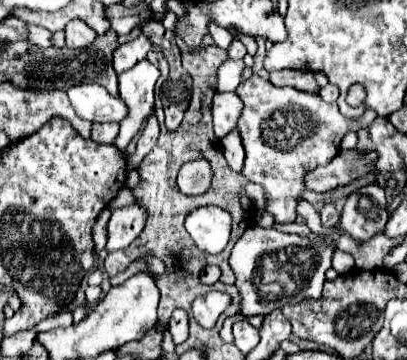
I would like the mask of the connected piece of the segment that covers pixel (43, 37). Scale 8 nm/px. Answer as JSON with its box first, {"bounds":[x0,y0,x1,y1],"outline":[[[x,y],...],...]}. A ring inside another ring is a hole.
{"bounds":[27,24,53,48],"outline":[[[27,24],[27,27],[28,27],[27,41],[29,43],[32,43],[44,48],[53,46],[52,42],[50,41],[50,37],[52,36],[52,33],[50,31],[33,24]]]}

